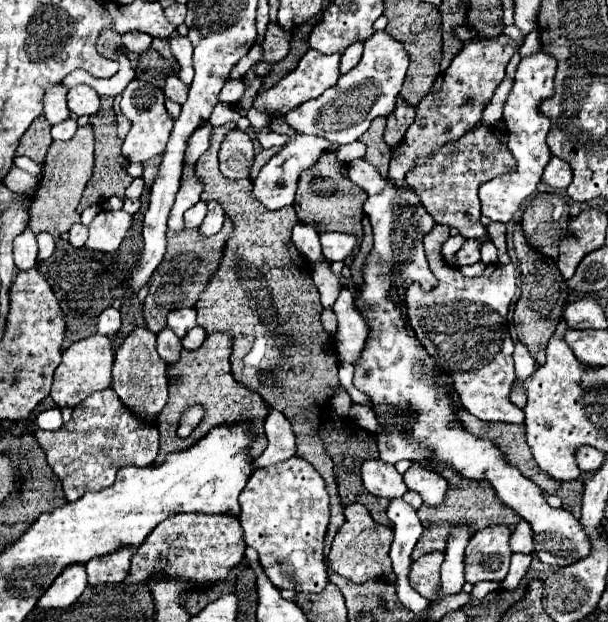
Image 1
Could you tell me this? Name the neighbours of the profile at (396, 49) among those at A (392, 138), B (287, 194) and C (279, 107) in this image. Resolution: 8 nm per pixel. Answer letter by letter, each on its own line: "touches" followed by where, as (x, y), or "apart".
A: touches (394, 106)
B: touches (314, 135)
C: touches (314, 97)

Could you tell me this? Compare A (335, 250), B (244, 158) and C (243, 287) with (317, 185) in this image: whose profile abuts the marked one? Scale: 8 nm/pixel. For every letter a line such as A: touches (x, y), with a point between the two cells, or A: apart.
A: touches (341, 232)
B: apart
C: touches (295, 212)

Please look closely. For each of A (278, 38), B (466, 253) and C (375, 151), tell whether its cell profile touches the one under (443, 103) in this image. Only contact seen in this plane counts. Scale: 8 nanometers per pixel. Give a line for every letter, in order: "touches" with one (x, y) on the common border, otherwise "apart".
A: apart
B: apart
C: touches (388, 165)

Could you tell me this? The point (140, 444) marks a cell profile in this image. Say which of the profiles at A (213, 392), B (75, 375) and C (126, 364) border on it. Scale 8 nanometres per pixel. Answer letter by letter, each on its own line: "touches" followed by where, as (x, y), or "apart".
A: touches (158, 443)
B: touches (90, 395)
C: touches (129, 409)

